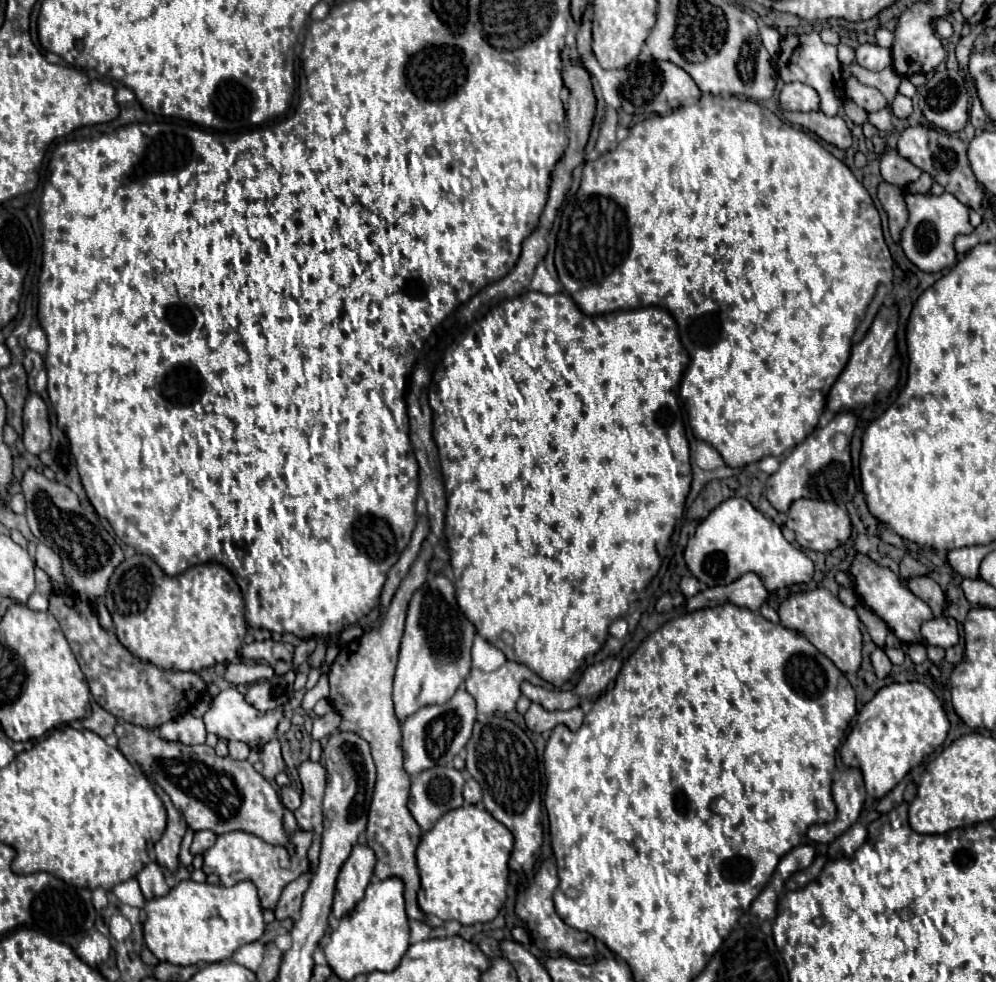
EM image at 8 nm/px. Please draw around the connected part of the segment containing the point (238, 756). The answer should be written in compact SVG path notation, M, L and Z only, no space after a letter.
M229 742L227 746L229 746L229 756L233 760L247 760L249 750L251 750L247 744L243 744L243 742Z

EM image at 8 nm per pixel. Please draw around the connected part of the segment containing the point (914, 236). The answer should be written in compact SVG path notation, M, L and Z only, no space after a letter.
M943 192L941 196L913 194L905 196L905 202L909 210L909 222L901 238L901 248L905 256L923 272L939 272L943 268L955 266L957 262L957 252L953 248L955 238L973 232L973 226L969 224L969 208L949 192Z

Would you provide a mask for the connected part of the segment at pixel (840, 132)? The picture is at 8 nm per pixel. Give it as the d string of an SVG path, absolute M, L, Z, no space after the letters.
M821 110L815 112L791 112L785 114L785 118L791 124L799 124L805 130L815 132L819 138L823 138L825 142L837 146L837 148L849 148L853 144L851 138L851 130L847 128L845 120L841 116L825 116Z

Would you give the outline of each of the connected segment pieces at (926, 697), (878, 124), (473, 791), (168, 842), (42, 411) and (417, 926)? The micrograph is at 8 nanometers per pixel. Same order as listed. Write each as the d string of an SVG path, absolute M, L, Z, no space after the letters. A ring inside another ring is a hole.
M895 682L881 688L873 700L863 706L854 728L840 747L840 755L845 766L851 766L854 761L859 764L867 794L871 798L883 798L911 768L919 766L925 756L933 754L933 750L945 742L947 732L949 718L941 700L927 684Z
M889 106L883 108L883 110L879 110L879 112L871 112L871 114L869 114L869 122L871 122L875 128L879 128L881 132L885 132L885 134L891 134L891 132L893 132Z
M469 778L469 780L465 782L463 798L465 798L467 804L479 804L479 802L481 802L481 786L477 784L477 780Z
M153 780L151 784L155 786L155 792L159 794L159 798L167 808L167 830L161 836L161 840L155 844L155 852L159 858L159 866L165 870L165 874L175 874L179 868L179 846L187 832L187 822L183 822L183 816L175 810L175 806L171 806L167 794Z
M31 394L27 398L27 402L25 402L23 424L25 424L23 444L25 444L27 452L31 452L35 456L39 456L41 452L47 452L49 450L49 442L51 442L47 406L37 394Z
M409 921L410 926L410 944L414 944L426 939L431 938L442 938L446 937L447 933L444 927L435 927L432 928L425 922L419 921Z

